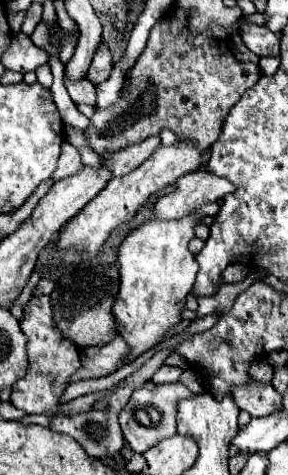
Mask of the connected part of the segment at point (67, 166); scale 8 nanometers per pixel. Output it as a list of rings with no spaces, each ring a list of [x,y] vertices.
[[[63,141],[63,143],[61,143],[59,167],[57,167],[57,171],[53,173],[53,179],[59,181],[59,179],[63,179],[63,177],[69,177],[69,175],[77,173],[81,167],[83,167],[83,161],[81,161],[81,157],[79,157],[79,151],[77,151],[71,143]]]

